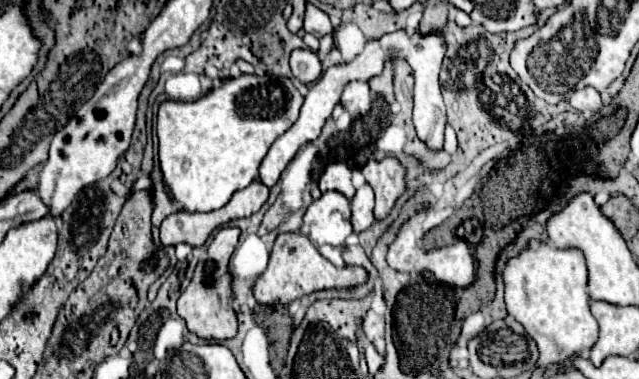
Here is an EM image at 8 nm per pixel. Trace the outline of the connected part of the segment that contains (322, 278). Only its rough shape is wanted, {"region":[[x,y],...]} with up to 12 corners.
{"region":[[301,232],[279,234],[253,294],[289,304],[323,288],[367,280],[335,268]]}

